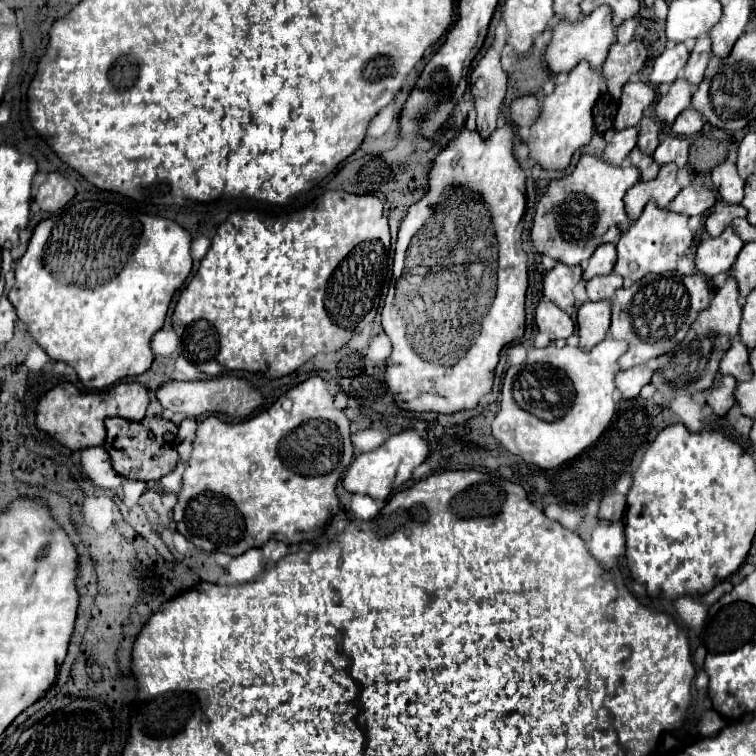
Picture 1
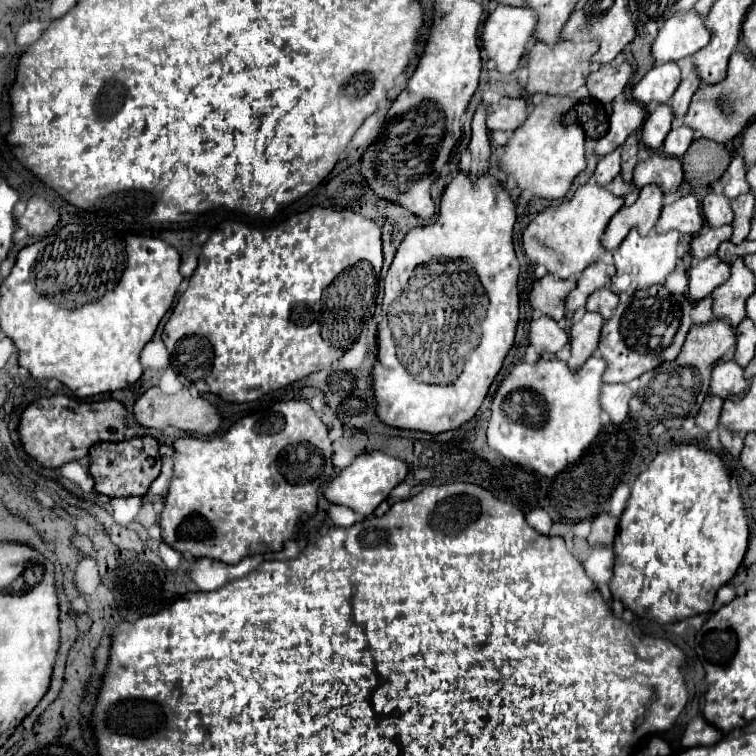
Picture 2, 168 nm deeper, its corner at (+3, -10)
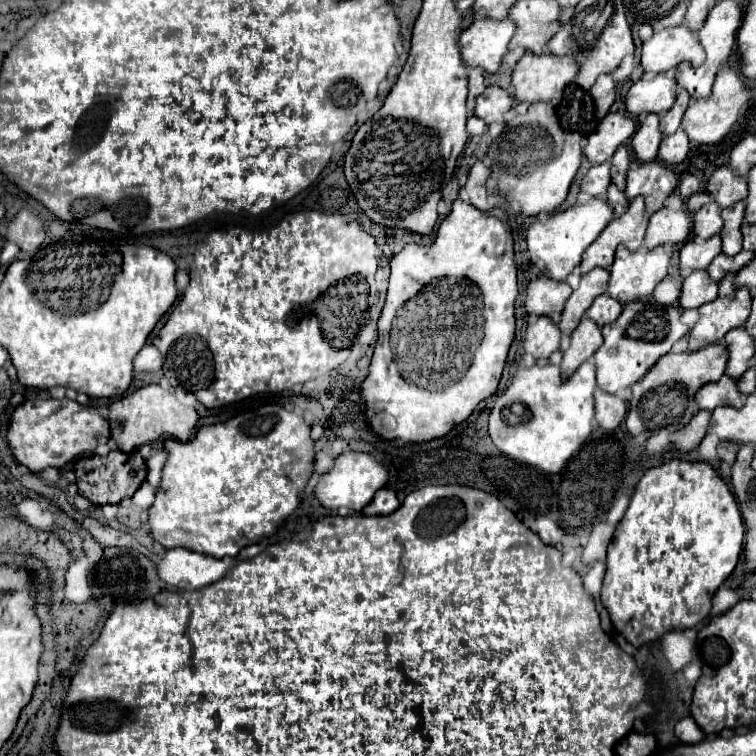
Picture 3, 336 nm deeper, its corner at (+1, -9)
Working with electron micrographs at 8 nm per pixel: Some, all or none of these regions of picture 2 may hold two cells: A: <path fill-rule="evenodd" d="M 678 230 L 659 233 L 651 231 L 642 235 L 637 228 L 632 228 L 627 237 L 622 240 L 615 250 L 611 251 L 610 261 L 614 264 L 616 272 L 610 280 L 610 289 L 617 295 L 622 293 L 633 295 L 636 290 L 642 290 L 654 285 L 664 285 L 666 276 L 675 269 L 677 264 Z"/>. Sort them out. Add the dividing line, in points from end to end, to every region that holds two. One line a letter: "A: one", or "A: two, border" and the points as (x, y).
A: one

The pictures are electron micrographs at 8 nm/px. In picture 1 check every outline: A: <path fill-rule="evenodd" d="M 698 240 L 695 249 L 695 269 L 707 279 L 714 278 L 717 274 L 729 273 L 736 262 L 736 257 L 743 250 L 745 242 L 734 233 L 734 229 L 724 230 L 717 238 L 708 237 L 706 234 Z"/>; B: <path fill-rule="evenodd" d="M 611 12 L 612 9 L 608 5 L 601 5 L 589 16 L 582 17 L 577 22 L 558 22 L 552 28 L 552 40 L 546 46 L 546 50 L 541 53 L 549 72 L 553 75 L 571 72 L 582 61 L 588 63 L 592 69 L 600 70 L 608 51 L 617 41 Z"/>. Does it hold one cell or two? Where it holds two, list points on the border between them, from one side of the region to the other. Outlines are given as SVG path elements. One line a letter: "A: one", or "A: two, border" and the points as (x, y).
A: one
B: one

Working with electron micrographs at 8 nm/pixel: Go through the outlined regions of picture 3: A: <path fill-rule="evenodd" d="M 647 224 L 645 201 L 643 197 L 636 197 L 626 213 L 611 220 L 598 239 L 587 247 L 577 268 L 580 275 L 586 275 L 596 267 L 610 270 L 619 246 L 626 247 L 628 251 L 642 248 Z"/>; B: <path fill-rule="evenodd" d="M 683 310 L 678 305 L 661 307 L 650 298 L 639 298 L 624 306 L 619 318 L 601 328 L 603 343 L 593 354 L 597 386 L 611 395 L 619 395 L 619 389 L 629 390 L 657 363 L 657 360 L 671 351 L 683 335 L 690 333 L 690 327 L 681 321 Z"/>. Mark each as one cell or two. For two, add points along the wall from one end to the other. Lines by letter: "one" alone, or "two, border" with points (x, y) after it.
A: one
B: one

